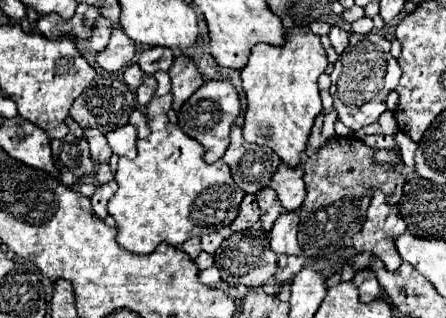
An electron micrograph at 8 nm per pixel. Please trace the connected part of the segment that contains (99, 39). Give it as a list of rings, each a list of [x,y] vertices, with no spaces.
[[[100,16],[100,20],[96,20],[96,24],[94,24],[92,36],[90,36],[90,40],[88,40],[88,48],[90,48],[92,52],[100,52],[100,50],[108,44],[110,34],[112,34],[112,28],[114,28],[112,22]]]

